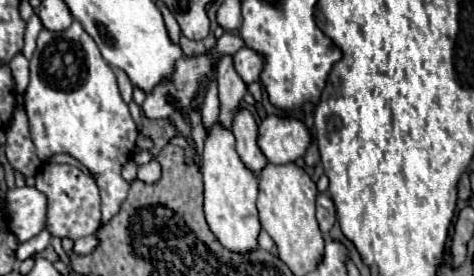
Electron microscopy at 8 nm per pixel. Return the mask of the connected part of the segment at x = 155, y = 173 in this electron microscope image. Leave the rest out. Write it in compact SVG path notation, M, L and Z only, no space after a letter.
M151 159L147 165L141 165L137 179L145 181L145 183L157 183L161 179L161 165L159 165L159 161Z

